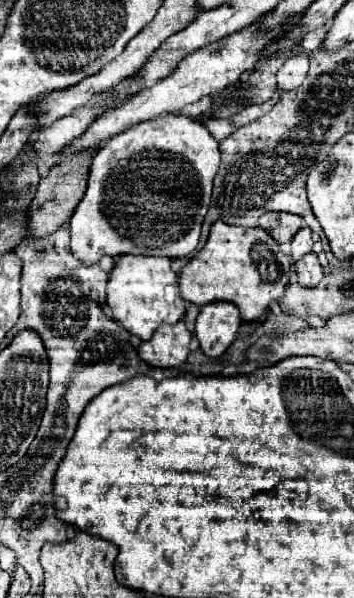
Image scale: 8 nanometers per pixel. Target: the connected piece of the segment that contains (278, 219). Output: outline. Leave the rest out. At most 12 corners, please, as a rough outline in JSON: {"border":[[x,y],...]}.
{"border":[[261,215],[259,227],[287,243],[305,227],[299,215]]}

